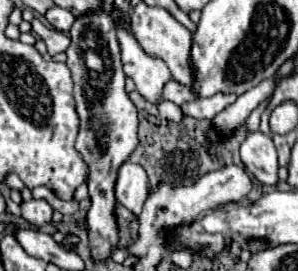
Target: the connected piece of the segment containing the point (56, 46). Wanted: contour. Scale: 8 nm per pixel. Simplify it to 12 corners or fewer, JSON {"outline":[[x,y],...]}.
{"outline":[[37,17],[31,21],[33,33],[45,43],[49,55],[69,47],[69,37],[45,27]]}

